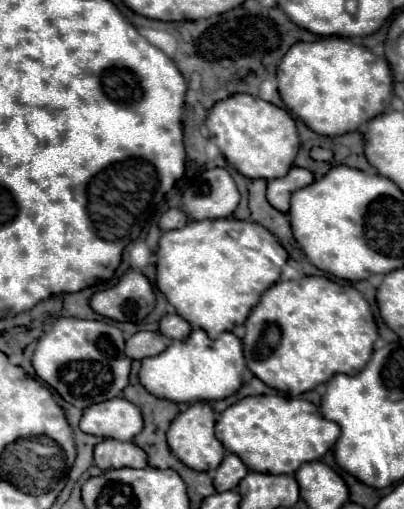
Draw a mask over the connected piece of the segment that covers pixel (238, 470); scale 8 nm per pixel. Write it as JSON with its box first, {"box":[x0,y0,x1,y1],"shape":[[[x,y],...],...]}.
{"box":[214,453,248,493],"shape":[[[228,453],[228,455],[224,457],[224,461],[220,463],[220,467],[216,469],[214,489],[216,489],[218,493],[236,489],[236,485],[242,481],[242,477],[246,477],[246,473],[248,473],[248,469],[246,469],[246,465],[240,461],[240,457]]]}

